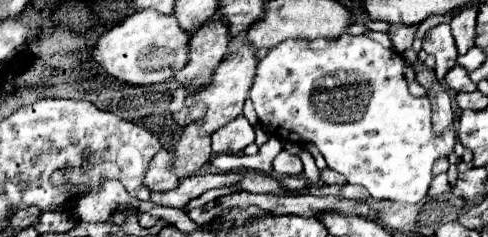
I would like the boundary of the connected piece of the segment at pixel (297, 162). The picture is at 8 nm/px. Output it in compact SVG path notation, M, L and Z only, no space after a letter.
M282 150L274 158L274 174L276 176L300 176L302 174L302 160L300 160L300 156Z

